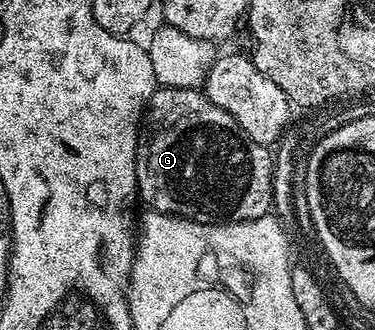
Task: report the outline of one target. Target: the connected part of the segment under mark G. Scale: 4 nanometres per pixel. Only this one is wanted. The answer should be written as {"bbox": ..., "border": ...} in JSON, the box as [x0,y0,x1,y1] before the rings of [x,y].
{"bbox":[137,87,274,225],"border":[[[159,87],[151,95],[139,126],[137,138],[137,192],[140,200],[149,204],[148,208],[155,213],[171,213],[175,217],[185,217],[189,221],[198,221],[204,225],[226,225],[229,221],[250,221],[266,216],[273,203],[274,154],[266,146],[255,143],[239,127],[237,120],[227,111],[215,107],[211,99],[205,96],[200,88],[166,89]]]}

